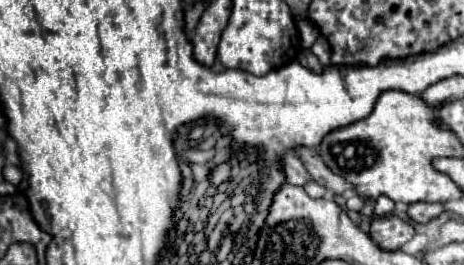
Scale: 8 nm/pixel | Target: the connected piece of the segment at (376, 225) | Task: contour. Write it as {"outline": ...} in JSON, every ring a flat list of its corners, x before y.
{"outline":[[385,215,385,217,373,217,371,221,371,239,381,247,381,249,399,249,403,243,411,241,415,235,413,225,403,221,397,215]]}

